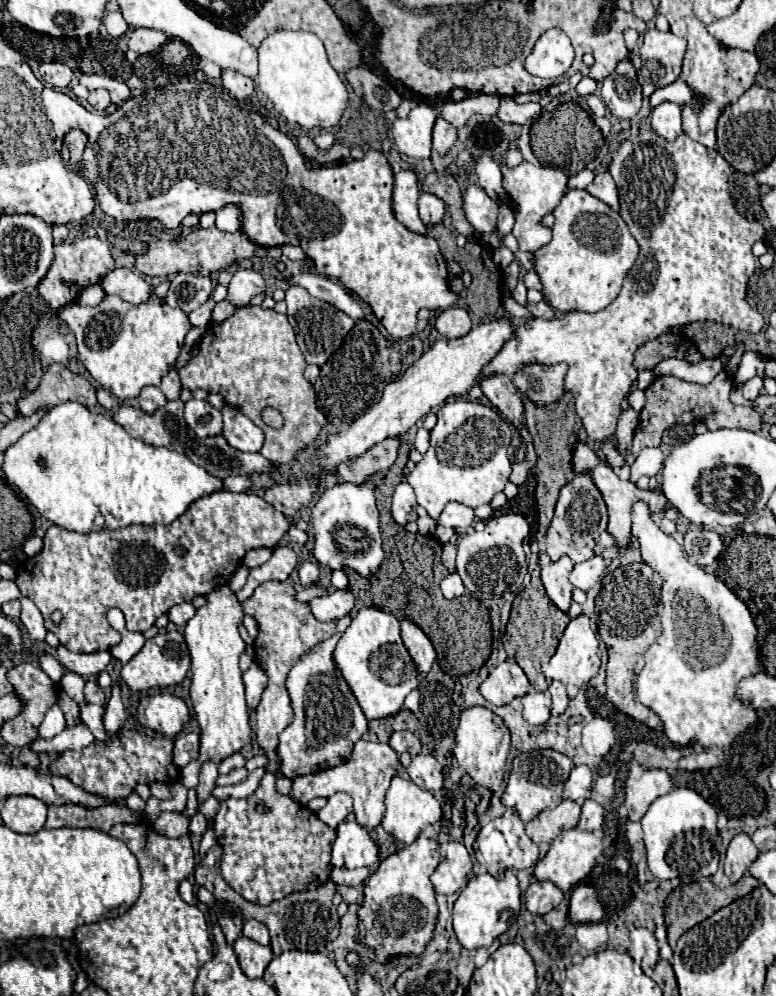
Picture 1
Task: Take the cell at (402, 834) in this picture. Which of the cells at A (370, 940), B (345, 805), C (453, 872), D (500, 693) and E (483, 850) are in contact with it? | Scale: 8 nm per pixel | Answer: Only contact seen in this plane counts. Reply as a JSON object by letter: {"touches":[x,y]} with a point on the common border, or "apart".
{"A":{"touches":[415,840]},"B":"apart","C":"apart","D":"apart","E":"apart"}

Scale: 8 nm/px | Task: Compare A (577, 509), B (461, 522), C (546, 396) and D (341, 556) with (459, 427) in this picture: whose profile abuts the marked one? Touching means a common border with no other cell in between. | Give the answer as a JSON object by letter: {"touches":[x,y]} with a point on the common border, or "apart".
{"A":"apart","B":{"touches":[454,501]},"C":"apart","D":"apart"}

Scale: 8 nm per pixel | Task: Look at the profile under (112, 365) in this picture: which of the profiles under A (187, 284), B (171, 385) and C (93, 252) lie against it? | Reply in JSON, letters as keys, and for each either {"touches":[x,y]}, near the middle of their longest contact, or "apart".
{"A":{"touches":[175,307]},"B":{"touches":[162,377]},"C":{"touches":[65,305]}}

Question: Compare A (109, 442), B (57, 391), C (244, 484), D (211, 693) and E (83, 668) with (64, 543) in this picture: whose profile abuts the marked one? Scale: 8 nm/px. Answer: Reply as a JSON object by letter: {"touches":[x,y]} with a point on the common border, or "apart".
{"A":{"touches":[137,523]},"B":"apart","C":{"touches":[236,491]},"D":{"touches":[215,589]},"E":{"touches":[83,652]}}

